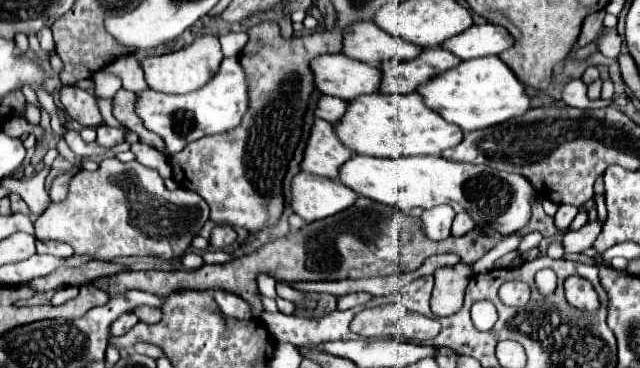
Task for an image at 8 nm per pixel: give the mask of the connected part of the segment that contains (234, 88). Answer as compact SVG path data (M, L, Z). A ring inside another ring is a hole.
M225 57L211 83L203 85L199 91L191 91L185 95L171 95L153 89L143 89L135 95L137 95L135 113L141 117L143 125L149 131L157 133L165 141L167 153L177 153L187 143L201 139L205 135L225 133L237 127L241 123L243 113L247 111L247 81L237 57Z

